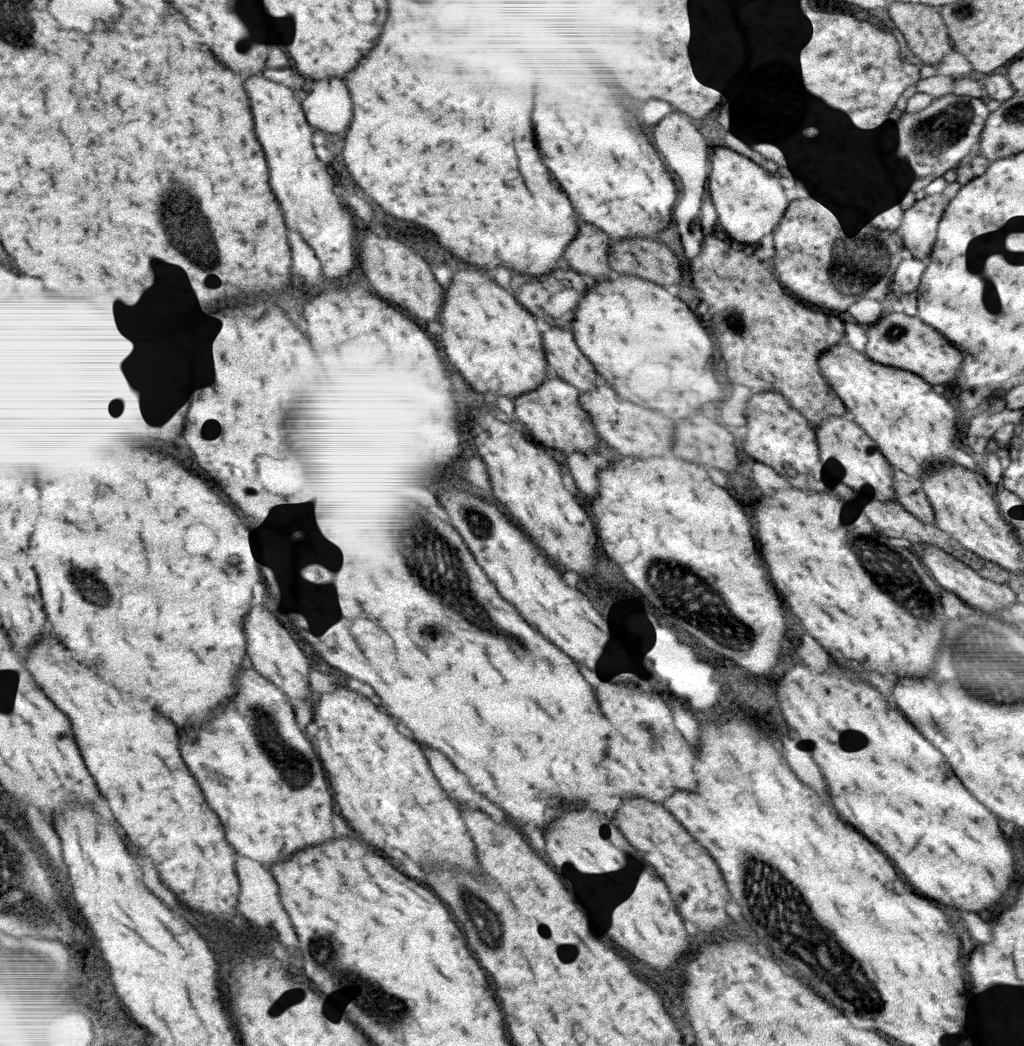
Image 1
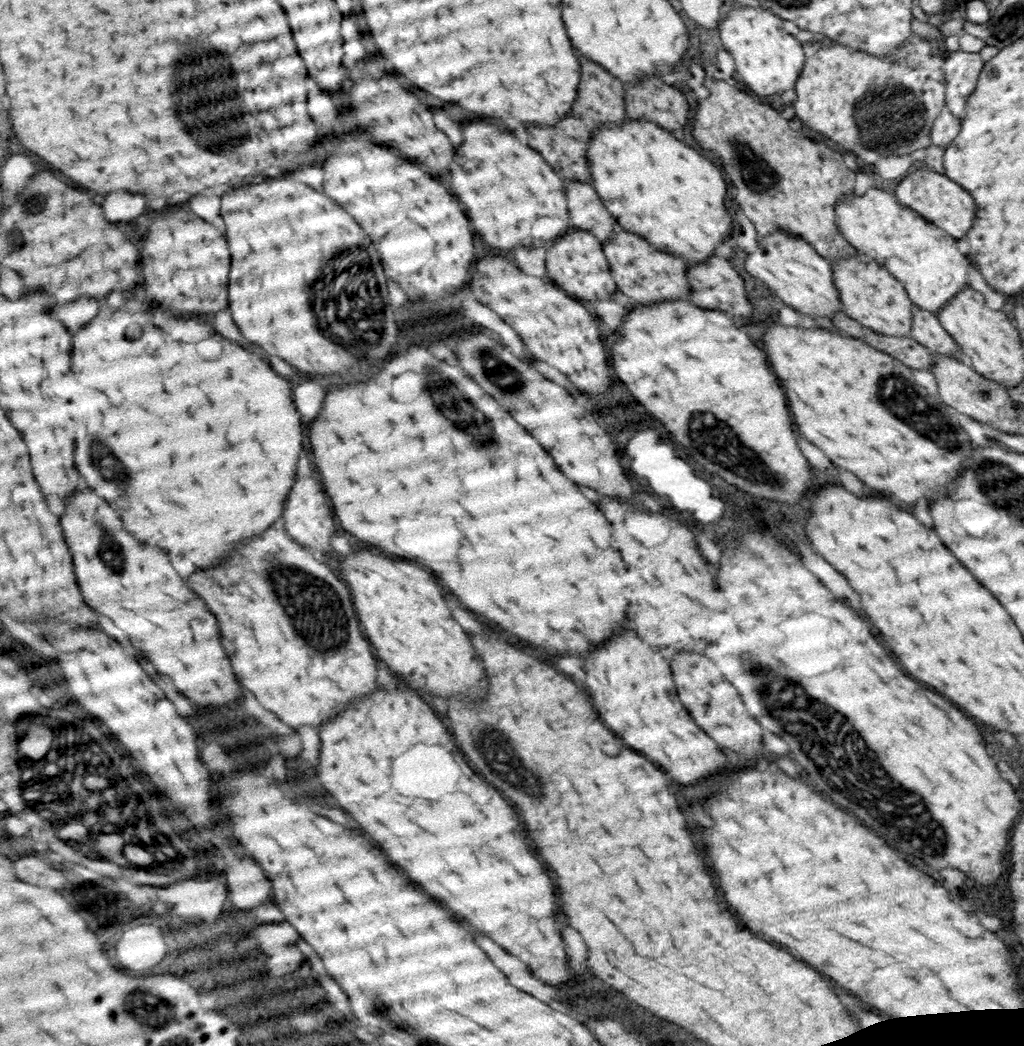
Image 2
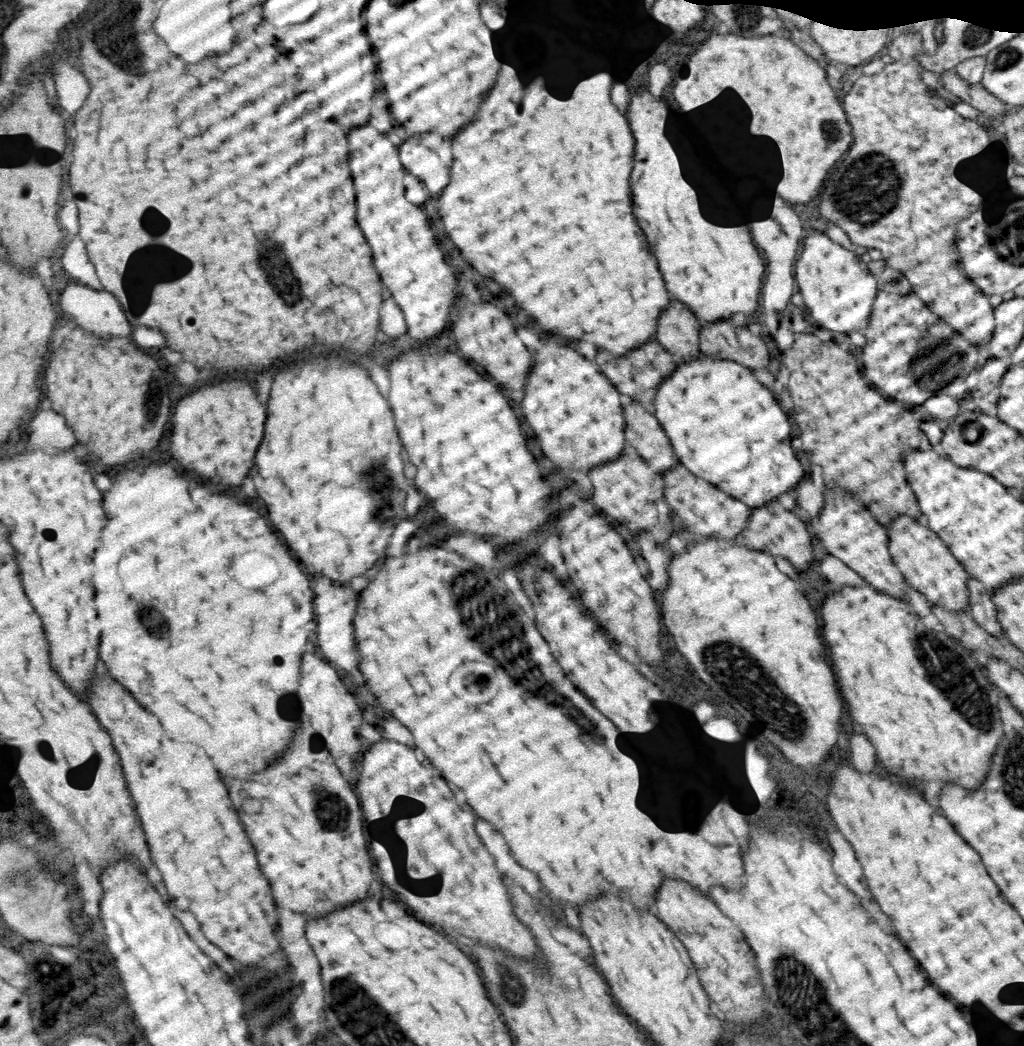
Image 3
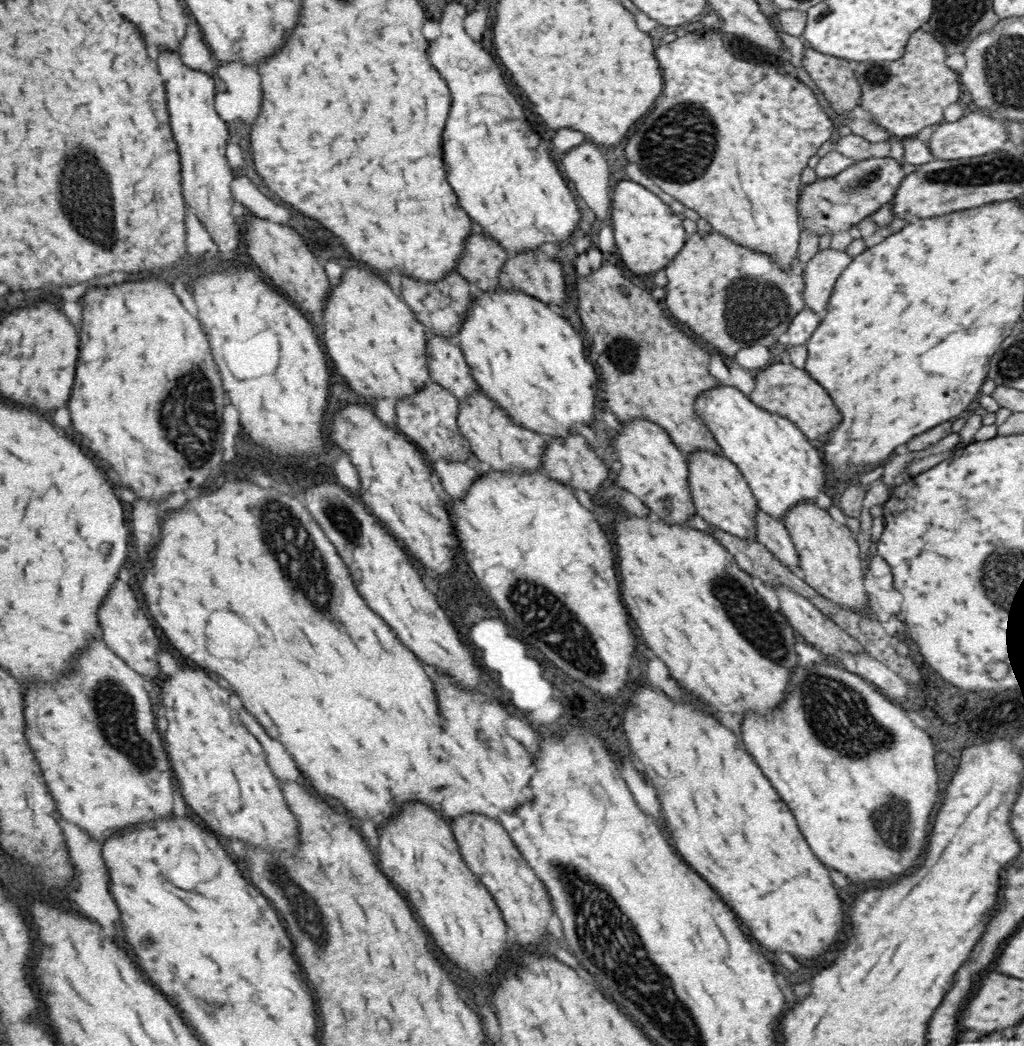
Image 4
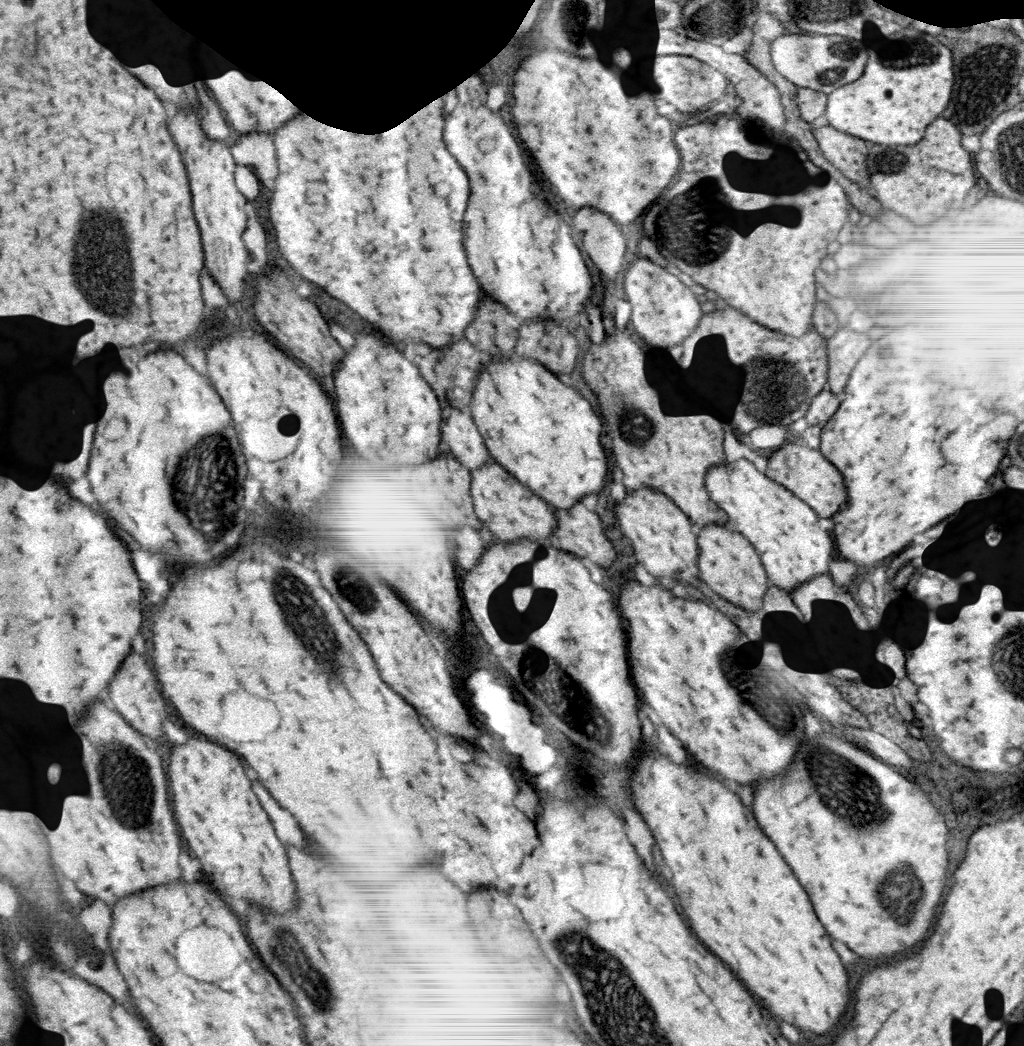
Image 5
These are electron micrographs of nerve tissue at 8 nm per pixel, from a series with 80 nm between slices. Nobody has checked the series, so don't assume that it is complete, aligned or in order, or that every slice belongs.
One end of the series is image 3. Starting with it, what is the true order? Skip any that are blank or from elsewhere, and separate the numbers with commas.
3, 1, 4, 5, 2

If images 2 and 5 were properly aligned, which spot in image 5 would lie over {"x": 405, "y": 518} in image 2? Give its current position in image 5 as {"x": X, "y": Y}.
{"x": 228, "y": 698}

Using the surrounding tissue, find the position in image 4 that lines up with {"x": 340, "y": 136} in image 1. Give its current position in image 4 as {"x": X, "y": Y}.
{"x": 250, "y": 136}

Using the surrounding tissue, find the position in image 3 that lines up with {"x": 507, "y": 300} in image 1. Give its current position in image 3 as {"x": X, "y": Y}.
{"x": 586, "y": 359}

